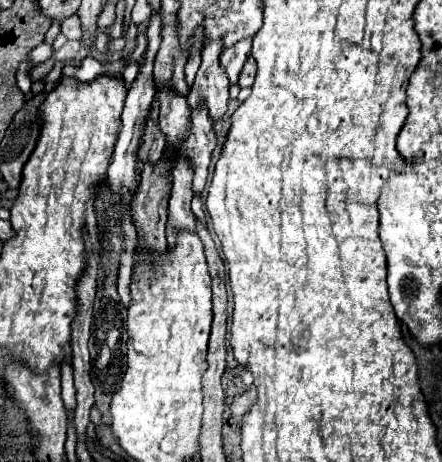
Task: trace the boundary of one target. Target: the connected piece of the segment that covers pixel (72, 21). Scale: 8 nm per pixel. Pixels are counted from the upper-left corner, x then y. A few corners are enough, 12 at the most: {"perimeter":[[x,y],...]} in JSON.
{"perimeter":[[77,16],[63,20],[61,34],[67,40],[83,36]]}

